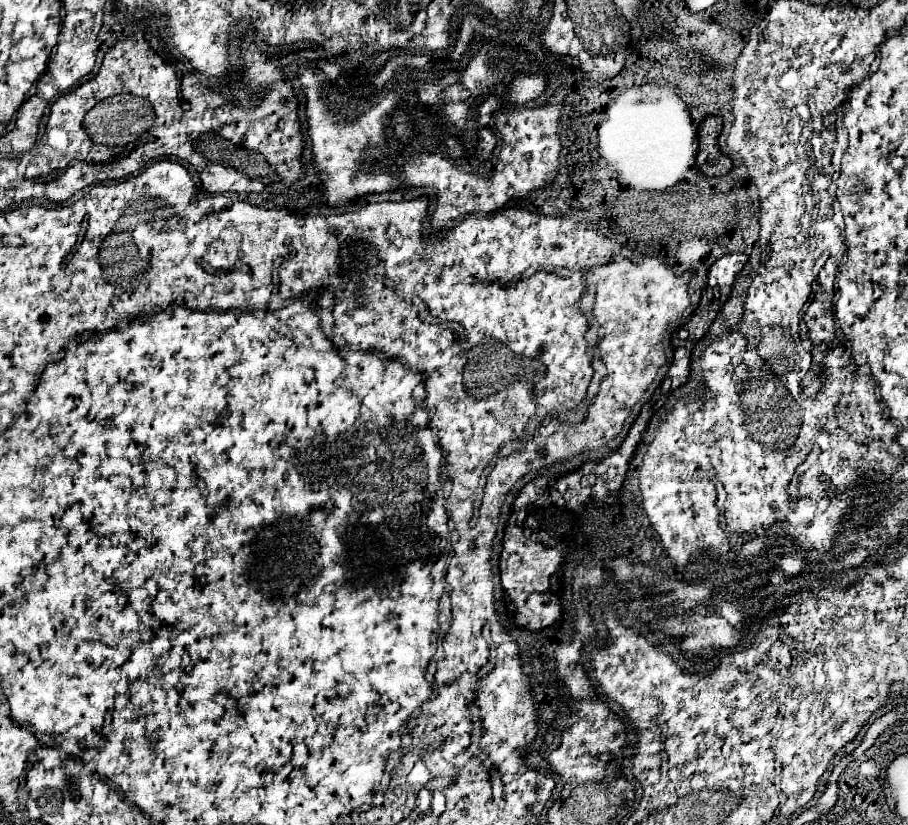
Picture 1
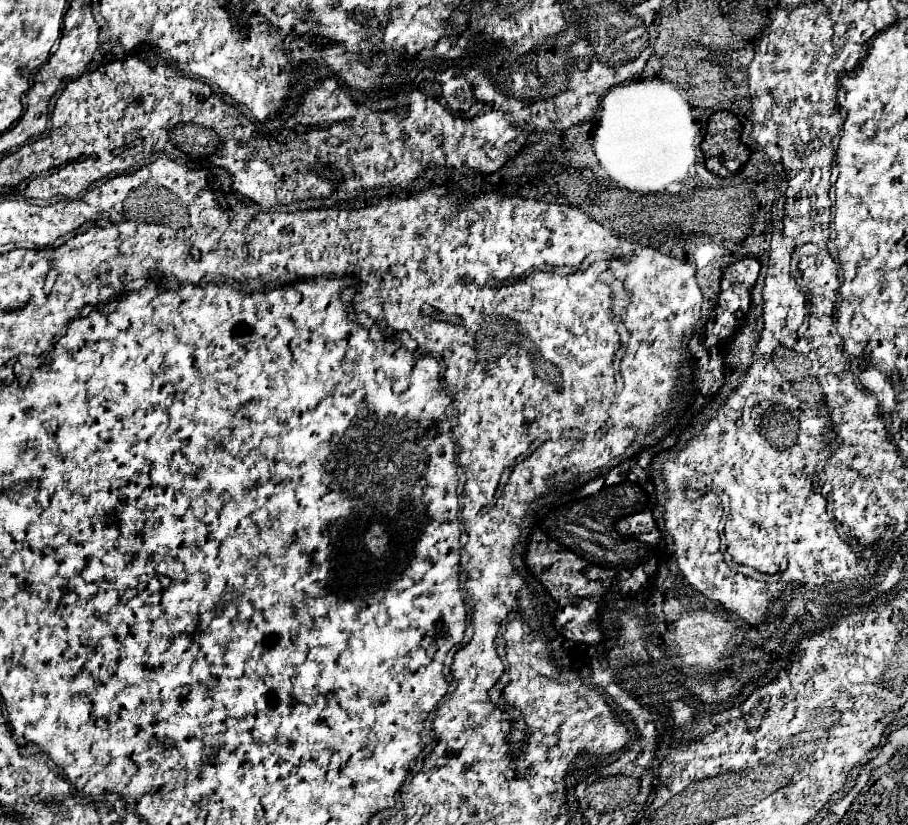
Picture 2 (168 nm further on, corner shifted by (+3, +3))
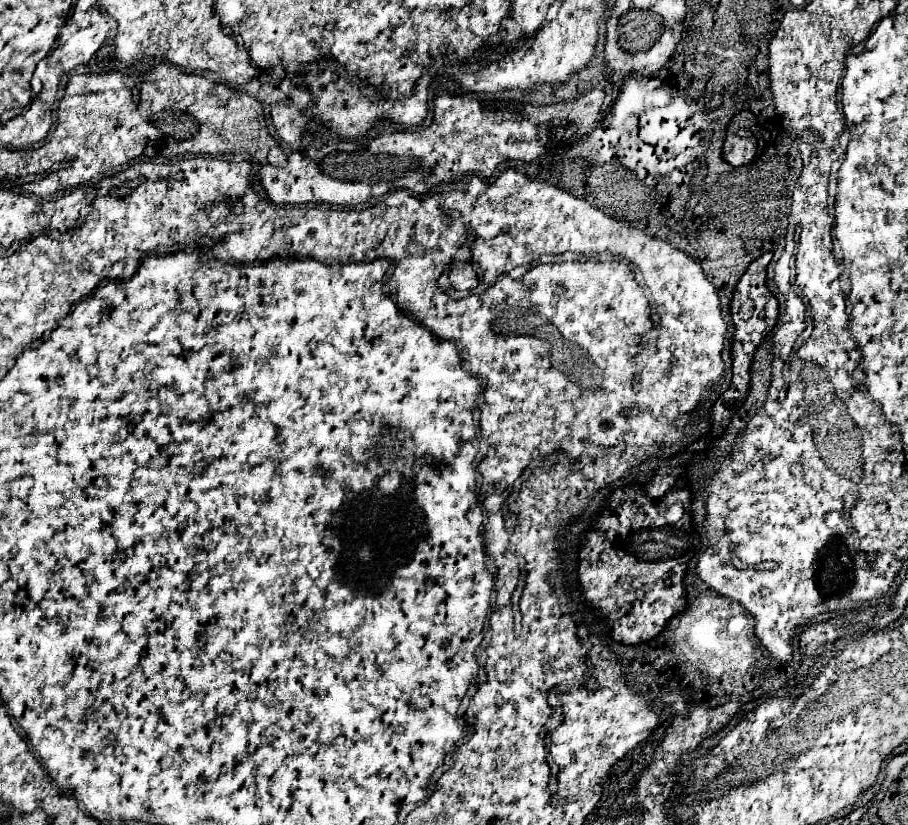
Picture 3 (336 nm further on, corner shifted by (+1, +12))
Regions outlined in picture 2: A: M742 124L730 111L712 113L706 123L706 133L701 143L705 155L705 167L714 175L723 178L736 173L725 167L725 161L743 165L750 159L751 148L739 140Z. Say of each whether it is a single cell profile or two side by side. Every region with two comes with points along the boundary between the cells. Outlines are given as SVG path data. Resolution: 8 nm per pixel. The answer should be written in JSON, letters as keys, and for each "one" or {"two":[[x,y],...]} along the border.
{"A":"one"}

